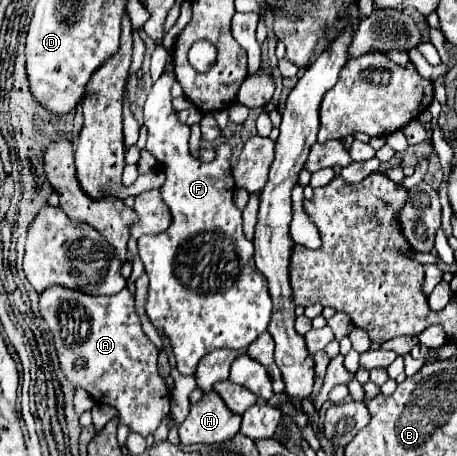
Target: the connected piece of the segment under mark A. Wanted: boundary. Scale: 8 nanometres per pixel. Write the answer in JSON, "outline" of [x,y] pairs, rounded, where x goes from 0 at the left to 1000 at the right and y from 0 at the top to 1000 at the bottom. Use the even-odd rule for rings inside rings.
{"outline":[[[112,627],[90,645],[85,684],[116,732],[125,785],[142,829],[160,846],[190,855],[212,886],[247,890],[260,904],[260,925],[282,934],[287,947],[300,947],[313,961],[339,952],[352,921],[370,908],[370,851],[361,846],[361,833],[348,825],[348,768],[309,724],[309,706],[295,684],[295,649],[278,632],[247,649],[195,649],[138,627]],[[173,785],[186,794],[182,807],[168,807]]]}

